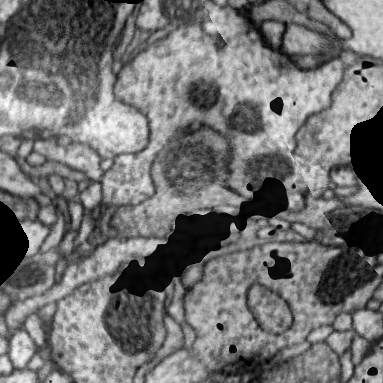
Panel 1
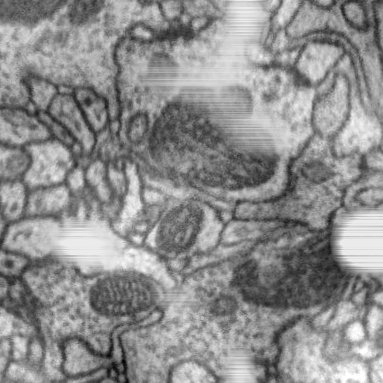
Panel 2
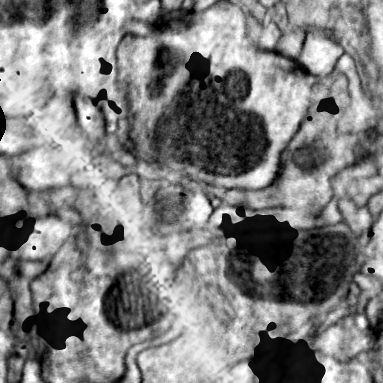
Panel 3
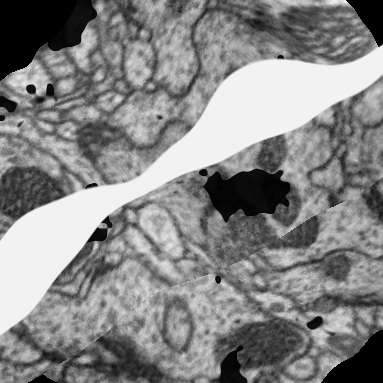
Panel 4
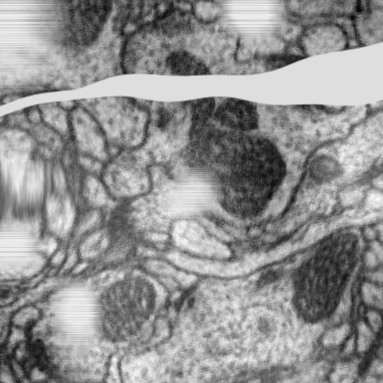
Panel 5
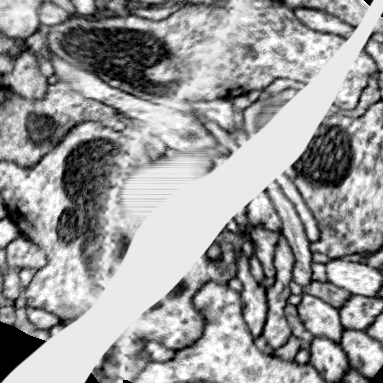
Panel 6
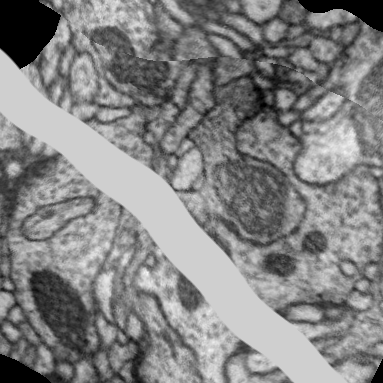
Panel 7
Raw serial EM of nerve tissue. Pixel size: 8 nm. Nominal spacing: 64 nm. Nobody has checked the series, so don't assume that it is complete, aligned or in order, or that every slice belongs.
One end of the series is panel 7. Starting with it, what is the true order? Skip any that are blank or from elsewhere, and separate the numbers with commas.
7, 1, 4, 5, 6, 3, 2

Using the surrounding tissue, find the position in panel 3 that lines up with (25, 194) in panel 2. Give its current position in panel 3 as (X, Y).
(32, 200)

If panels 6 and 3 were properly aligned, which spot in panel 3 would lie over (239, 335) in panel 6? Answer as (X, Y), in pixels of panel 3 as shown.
(91, 91)

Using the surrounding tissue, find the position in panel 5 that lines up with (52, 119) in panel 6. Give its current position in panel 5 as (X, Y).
(316, 185)

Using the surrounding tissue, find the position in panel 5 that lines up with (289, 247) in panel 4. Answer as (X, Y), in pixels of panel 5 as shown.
(271, 192)

